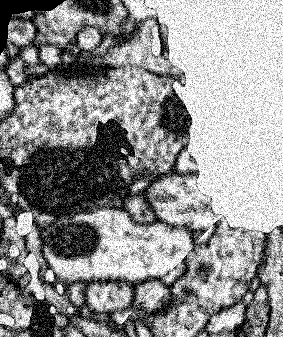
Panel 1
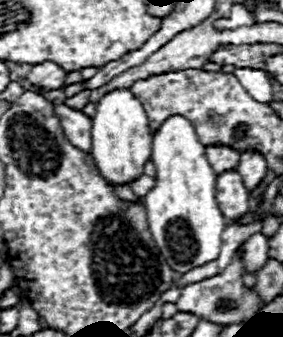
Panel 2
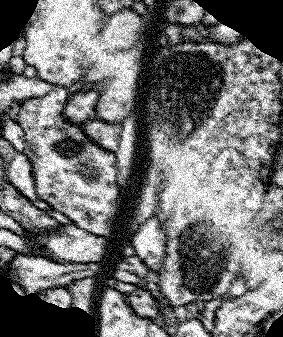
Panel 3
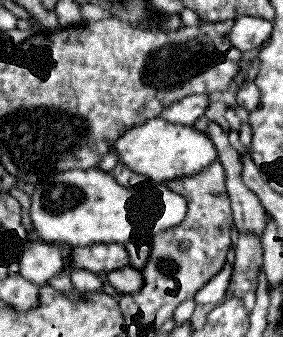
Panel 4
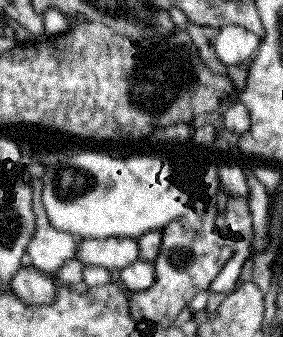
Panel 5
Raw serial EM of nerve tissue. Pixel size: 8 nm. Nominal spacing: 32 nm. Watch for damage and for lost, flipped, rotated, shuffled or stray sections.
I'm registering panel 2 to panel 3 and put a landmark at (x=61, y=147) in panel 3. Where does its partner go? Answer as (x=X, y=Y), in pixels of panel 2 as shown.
(x=243, y=127)

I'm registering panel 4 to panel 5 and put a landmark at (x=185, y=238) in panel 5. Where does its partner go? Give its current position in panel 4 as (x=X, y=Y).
(x=172, y=247)

